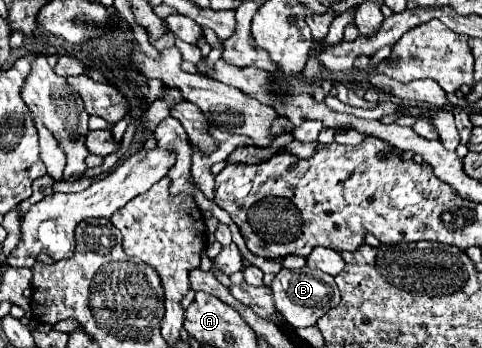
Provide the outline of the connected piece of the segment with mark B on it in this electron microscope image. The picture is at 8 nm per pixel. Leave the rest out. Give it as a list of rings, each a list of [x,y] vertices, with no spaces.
[[[281,269],[281,273],[275,277],[273,281],[273,299],[275,299],[275,307],[277,311],[285,317],[285,321],[293,327],[311,327],[319,321],[319,317],[323,317],[329,309],[339,305],[339,289],[333,281],[331,275],[317,271],[317,269]]]

